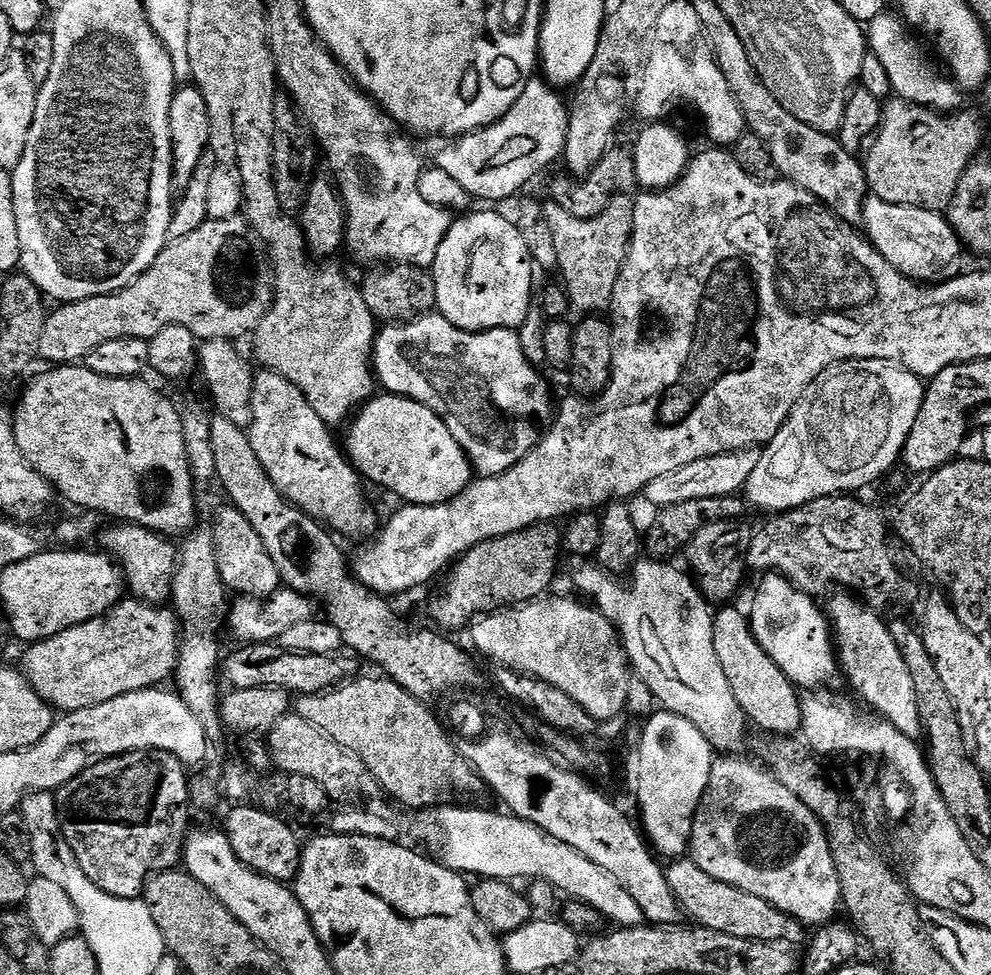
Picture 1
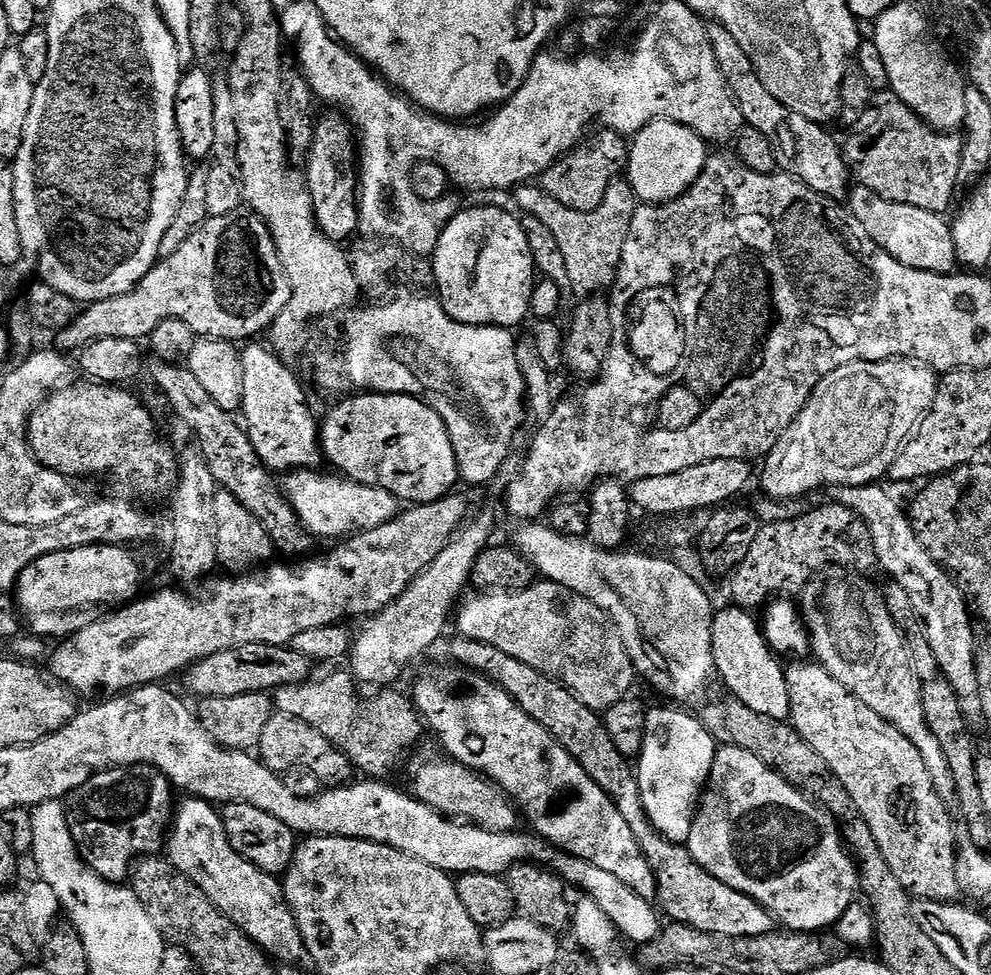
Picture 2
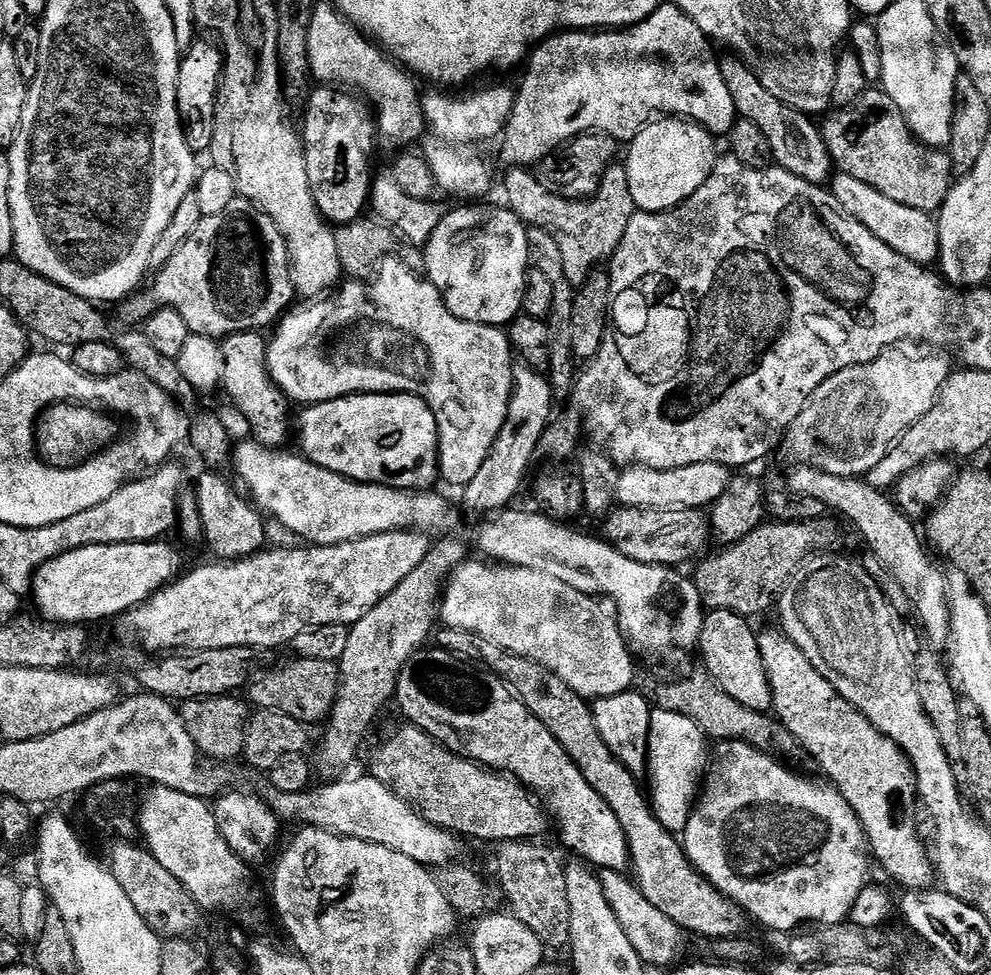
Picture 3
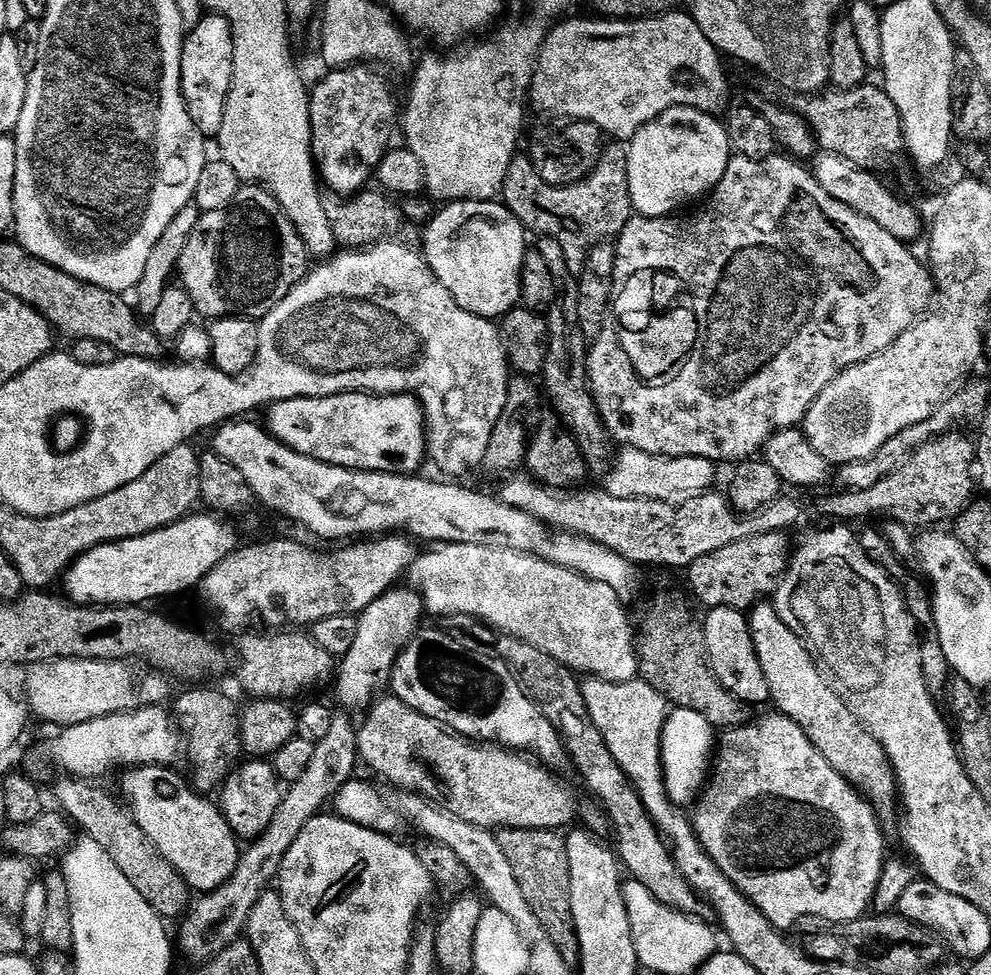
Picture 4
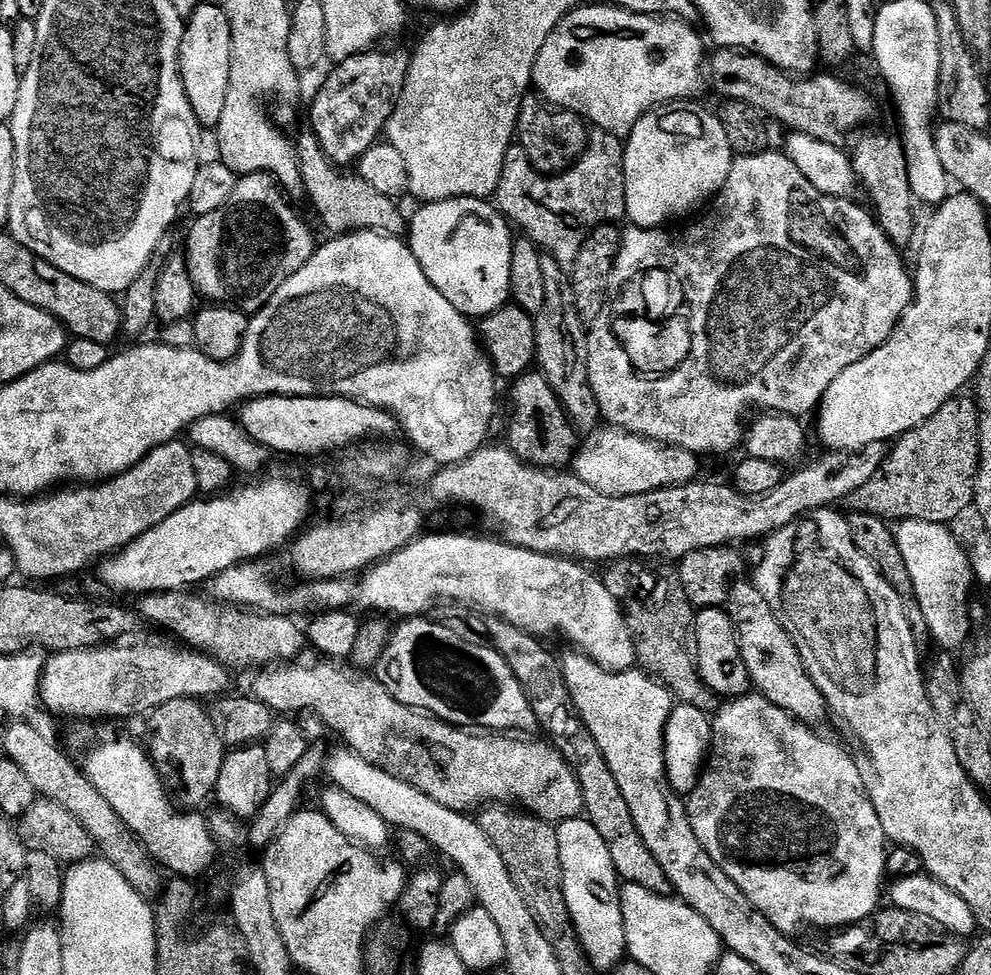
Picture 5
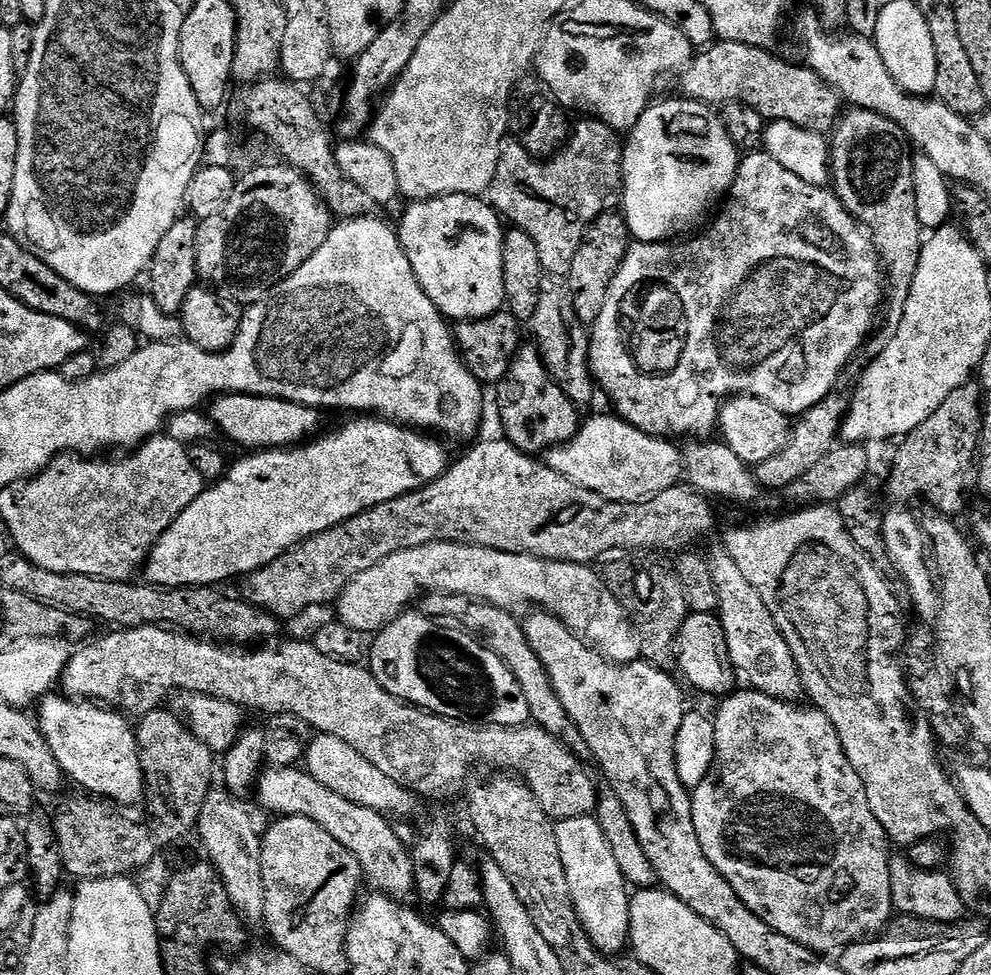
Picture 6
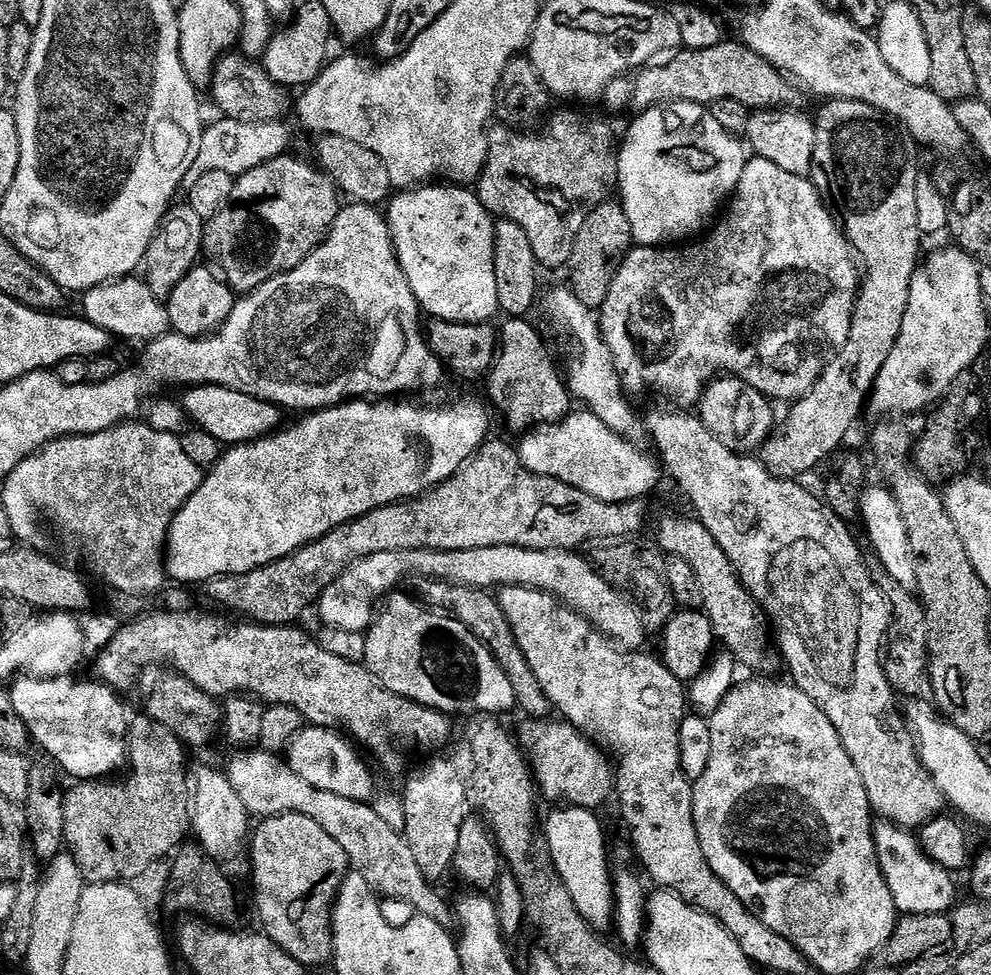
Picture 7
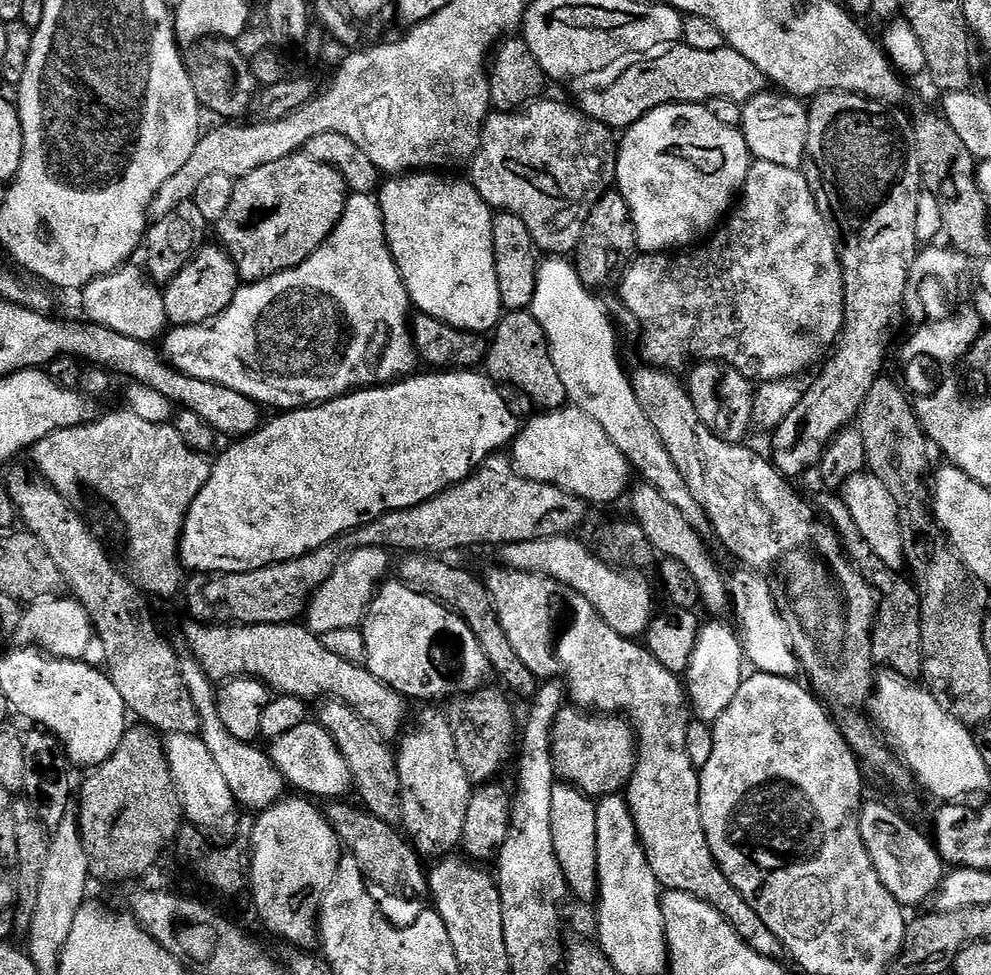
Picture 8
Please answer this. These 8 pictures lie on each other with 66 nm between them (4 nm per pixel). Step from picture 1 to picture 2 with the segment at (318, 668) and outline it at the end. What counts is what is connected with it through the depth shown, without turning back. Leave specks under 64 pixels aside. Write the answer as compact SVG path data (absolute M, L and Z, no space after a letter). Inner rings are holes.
M247 644L218 650L187 669L188 688L196 698L234 698L238 694L254 694L275 690L290 684L301 684L313 675L313 661L283 644Z

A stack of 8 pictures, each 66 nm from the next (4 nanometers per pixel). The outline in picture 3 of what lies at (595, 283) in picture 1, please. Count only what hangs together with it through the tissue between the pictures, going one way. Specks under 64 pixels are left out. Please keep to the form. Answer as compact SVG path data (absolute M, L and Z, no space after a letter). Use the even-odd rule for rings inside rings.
M513 167L508 173L504 180L507 207L525 225L545 228L558 238L558 246L562 246L562 262L566 262L566 278L570 278L573 289L583 288L594 270L603 265L600 264L603 260L604 263L611 261L626 234L626 226L630 226L630 218L638 211L634 194L630 194L627 167L608 168L598 190L587 200L567 200L546 190L535 175L523 167Z

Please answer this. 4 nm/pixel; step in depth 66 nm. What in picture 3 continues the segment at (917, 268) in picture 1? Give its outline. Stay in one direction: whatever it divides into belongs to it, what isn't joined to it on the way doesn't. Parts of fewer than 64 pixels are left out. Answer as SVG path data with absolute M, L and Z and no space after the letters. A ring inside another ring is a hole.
M837 171L830 181L833 198L844 209L847 216L853 216L874 238L882 238L890 250L910 258L915 264L932 266L940 258L940 239L936 220L929 213L914 210L910 206L902 206L902 202L894 202L894 198L886 198L886 194L878 194L874 186L866 186L866 182L858 182L850 174Z

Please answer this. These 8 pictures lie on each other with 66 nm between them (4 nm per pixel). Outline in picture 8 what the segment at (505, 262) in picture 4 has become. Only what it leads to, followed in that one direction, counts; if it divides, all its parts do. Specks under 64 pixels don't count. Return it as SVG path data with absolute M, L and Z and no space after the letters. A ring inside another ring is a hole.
M417 170L407 174L396 174L385 179L378 189L378 207L380 217L384 219L384 237L388 240L388 248L396 263L396 269L400 272L402 282L408 291L408 299L414 305L417 313L432 316L441 324L448 324L451 328L458 328L461 332L475 332L488 334L495 329L502 315L502 305L498 294L498 274L494 270L494 238L492 237L493 209L476 193L476 187L470 182L464 184L460 180L447 180L444 174L437 174L432 170Z

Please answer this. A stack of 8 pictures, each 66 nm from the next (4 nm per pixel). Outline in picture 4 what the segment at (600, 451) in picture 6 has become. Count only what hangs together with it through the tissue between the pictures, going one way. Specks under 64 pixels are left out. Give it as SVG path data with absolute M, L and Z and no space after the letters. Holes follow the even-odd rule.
M625 447L620 457L611 461L606 475L603 477L603 491L614 498L629 500L675 501L677 498L691 498L709 491L716 480L717 465L706 458L697 456L655 456L646 454L637 448ZM616 460L616 461L615 461ZM612 468L612 469L611 469ZM608 476L608 477L607 477ZM676 496L676 497L675 497Z

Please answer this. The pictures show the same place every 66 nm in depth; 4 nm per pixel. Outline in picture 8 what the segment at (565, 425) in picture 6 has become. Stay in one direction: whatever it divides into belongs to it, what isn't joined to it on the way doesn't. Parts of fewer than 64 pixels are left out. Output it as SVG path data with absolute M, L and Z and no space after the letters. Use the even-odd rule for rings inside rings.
M505 311L497 322L490 336L486 372L497 385L509 384L517 388L528 400L533 400L540 410L559 410L569 403L566 390L558 378L558 370L554 370L554 362L550 358L548 340L544 331L536 324L531 311Z

